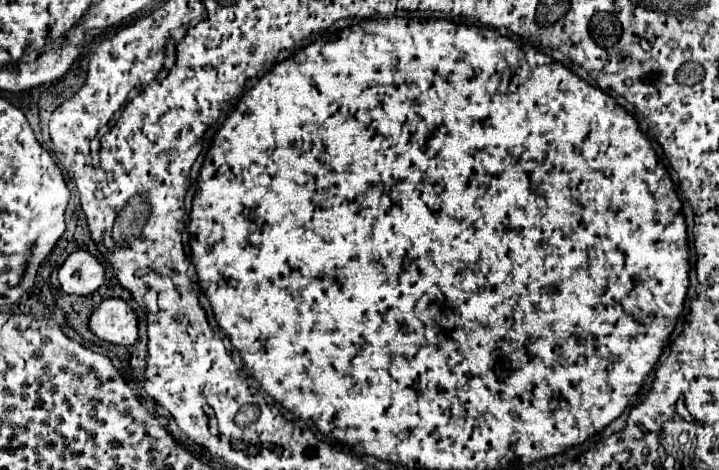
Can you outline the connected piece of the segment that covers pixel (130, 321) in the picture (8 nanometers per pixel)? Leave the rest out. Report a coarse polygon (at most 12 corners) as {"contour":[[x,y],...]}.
{"contour":[[104,299],[90,317],[102,341],[132,345],[138,313],[122,299]]}

